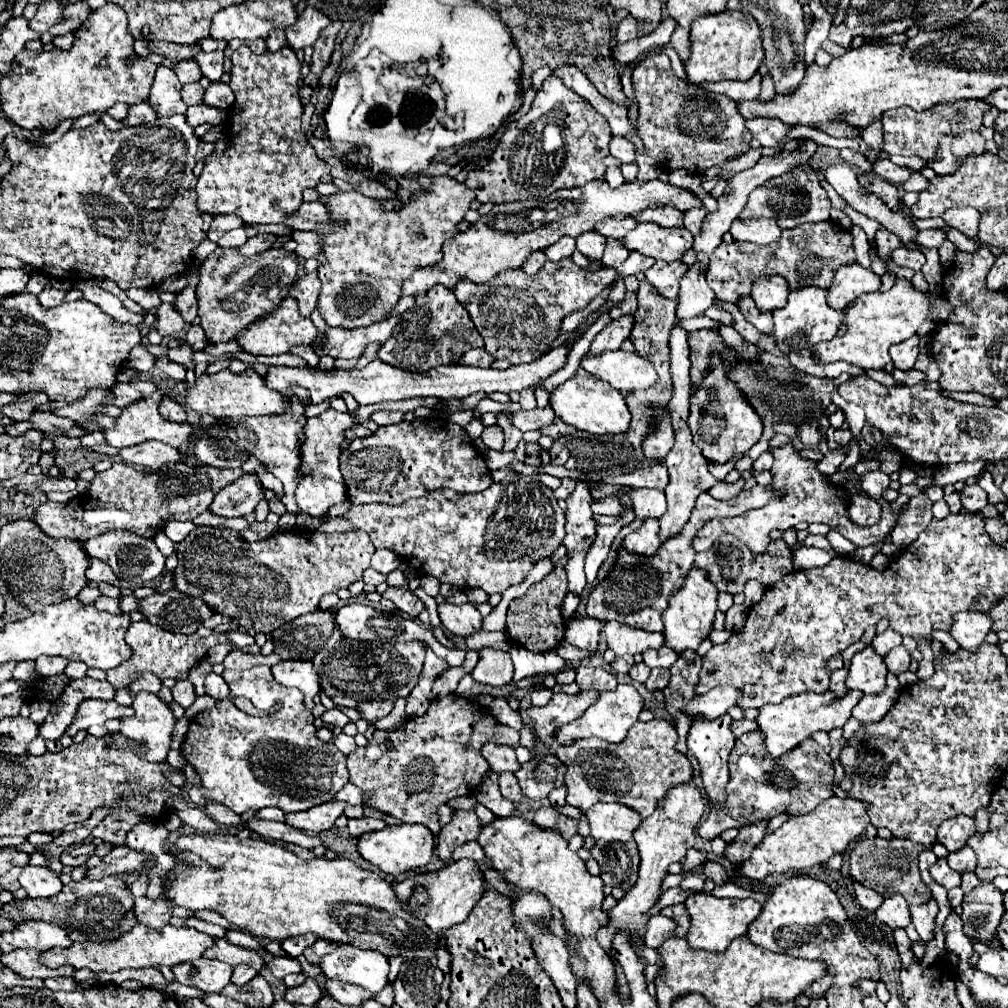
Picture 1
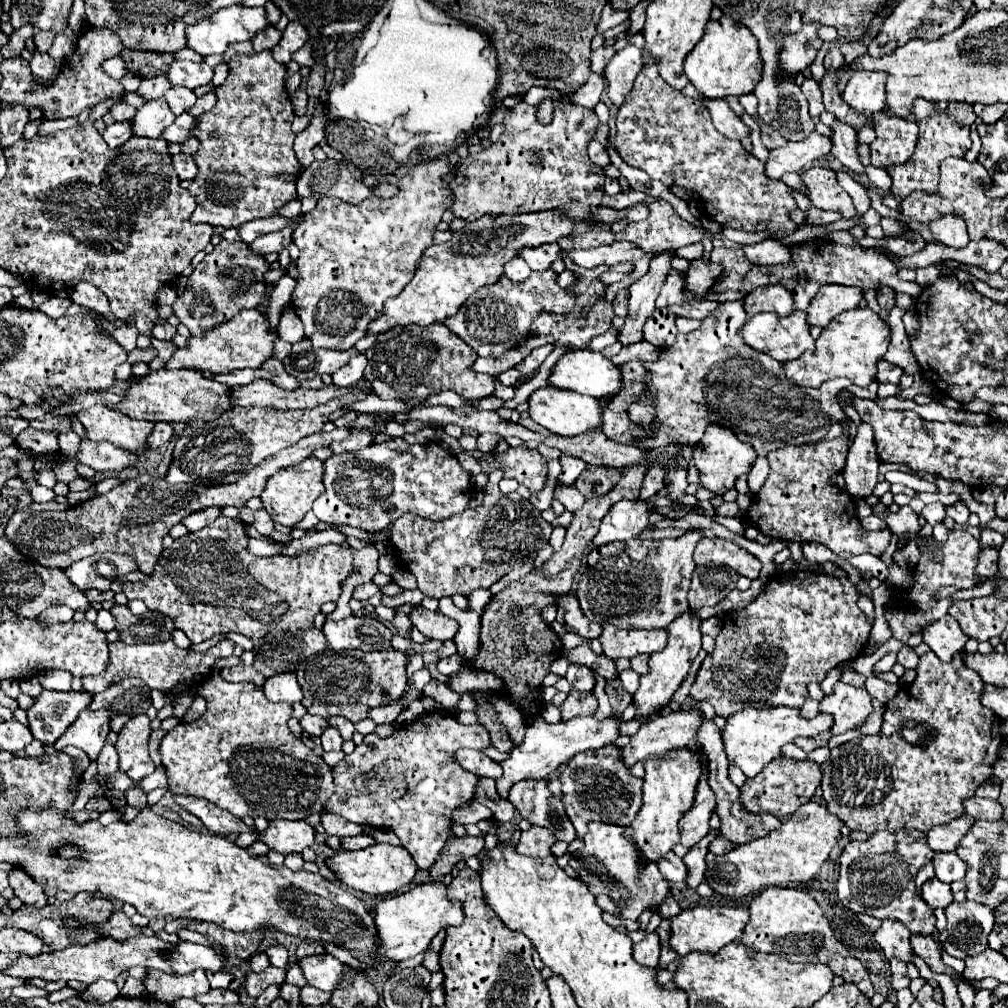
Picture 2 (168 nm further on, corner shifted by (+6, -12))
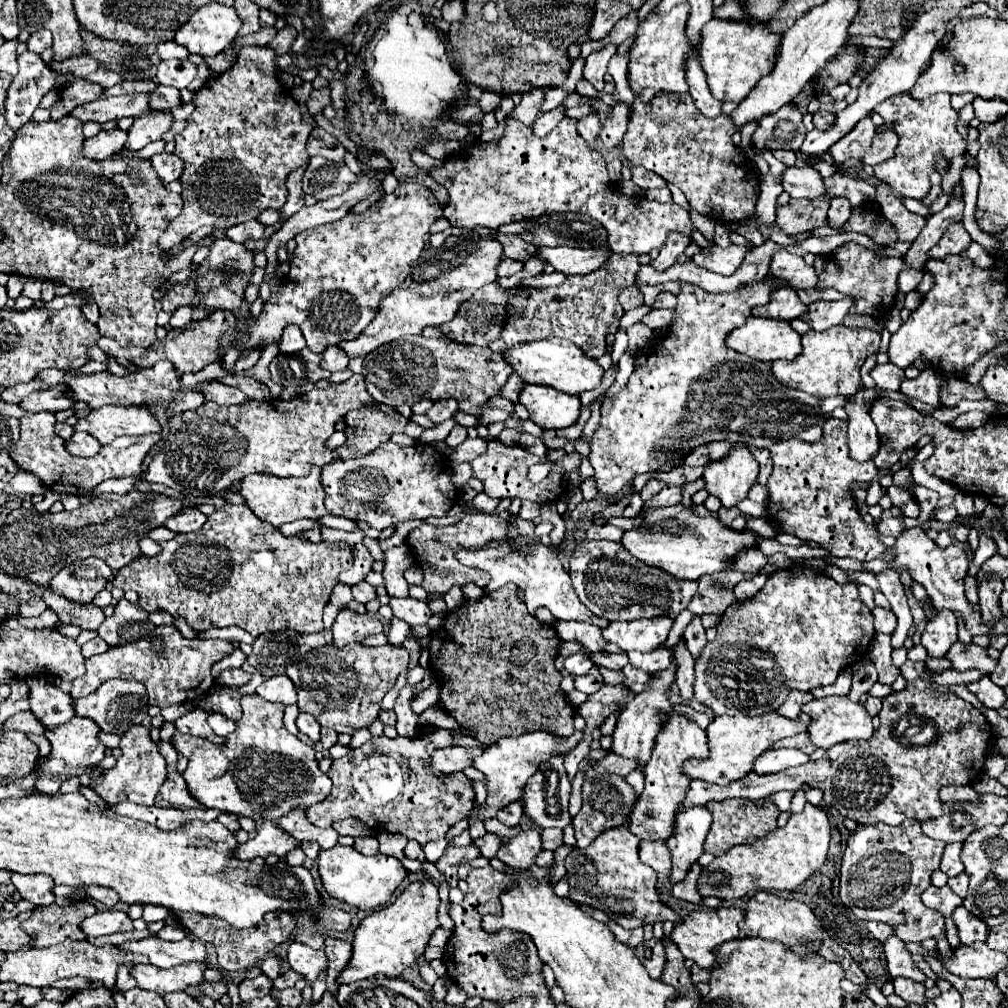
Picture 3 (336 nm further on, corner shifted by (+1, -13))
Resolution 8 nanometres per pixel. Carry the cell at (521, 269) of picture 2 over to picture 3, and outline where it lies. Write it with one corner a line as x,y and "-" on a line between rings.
503,257
503,261
499,261
499,269
497,269
497,275
499,277
507,277
507,275
515,275
523,269
523,263
521,261
515,261
515,259
507,259

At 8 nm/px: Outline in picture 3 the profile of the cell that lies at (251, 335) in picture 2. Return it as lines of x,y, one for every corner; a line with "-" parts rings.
215,311
213,315
209,315
207,319
201,319
201,321
193,321
181,329
171,329
165,339
157,339
155,345
147,347
147,351
133,359
133,365
137,367
151,367
157,359
167,359
175,365
175,369
179,373
195,373
199,369
203,369
205,365
209,363
215,363
217,359
217,339
219,335
223,333
233,333
237,331
237,323
235,323
235,317
229,313
229,311

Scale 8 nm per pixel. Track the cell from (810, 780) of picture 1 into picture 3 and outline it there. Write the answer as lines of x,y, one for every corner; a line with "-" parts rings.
695,863
695,865
691,867
691,871
687,873
687,877
685,877
681,883
673,885
671,895
677,897
677,899
683,899
683,901
689,901
689,903
693,903
693,905
701,905
703,899
701,899
701,895
699,895
699,891
697,891
697,879
699,879
699,875
701,875
701,865

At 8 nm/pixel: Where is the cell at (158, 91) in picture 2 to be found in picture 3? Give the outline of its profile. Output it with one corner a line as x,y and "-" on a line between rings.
143,93
119,95
119,97
99,97
97,101
75,107
71,115
83,123
95,121
101,125
105,121
119,121
123,117
139,117
141,113
149,109
147,101
149,101
149,95
143,95

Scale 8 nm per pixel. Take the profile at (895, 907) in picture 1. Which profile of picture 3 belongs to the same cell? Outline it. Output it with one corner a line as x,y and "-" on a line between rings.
889,937
885,941
885,959
887,959
887,971
895,977
905,977
917,983
923,983
927,977
919,971
919,967
913,963
911,953
905,949
905,943
899,937

